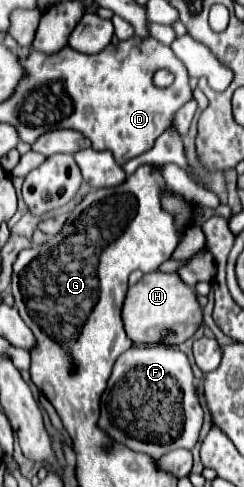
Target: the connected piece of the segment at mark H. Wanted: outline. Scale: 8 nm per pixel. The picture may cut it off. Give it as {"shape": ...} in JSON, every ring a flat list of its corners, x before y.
{"shape":[[149,272,129,288,123,306,125,332,133,344,171,344,177,346,189,340,203,324,203,306,197,300,195,288,185,284,177,272]]}

